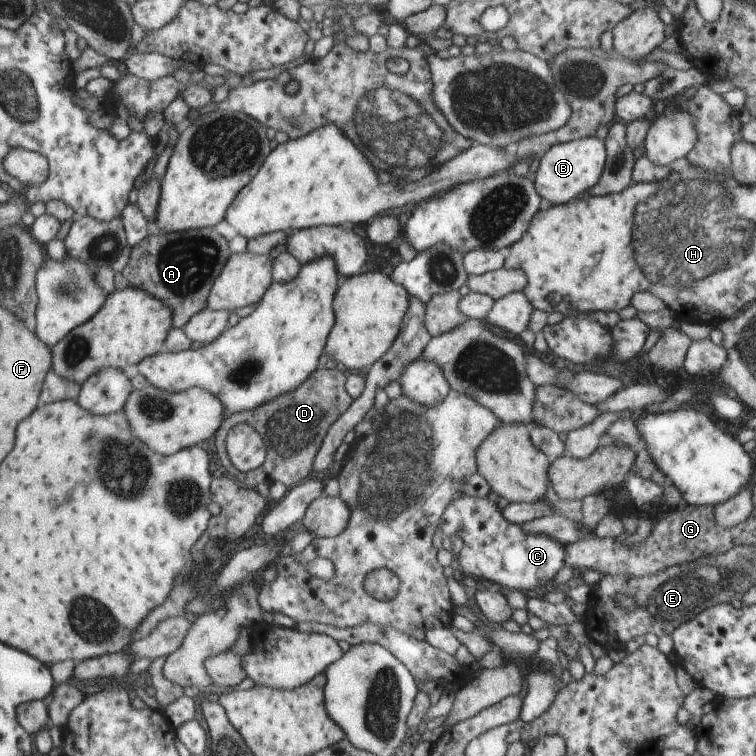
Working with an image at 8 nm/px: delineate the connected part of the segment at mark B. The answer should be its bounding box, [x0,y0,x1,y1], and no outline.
[535,134,608,205]

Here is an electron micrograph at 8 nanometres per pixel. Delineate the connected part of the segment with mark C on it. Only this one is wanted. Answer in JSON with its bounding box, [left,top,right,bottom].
[439,495,567,592]

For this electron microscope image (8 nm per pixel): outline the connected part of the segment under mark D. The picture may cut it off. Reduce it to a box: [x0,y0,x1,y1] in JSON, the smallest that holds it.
[215,368,355,489]

